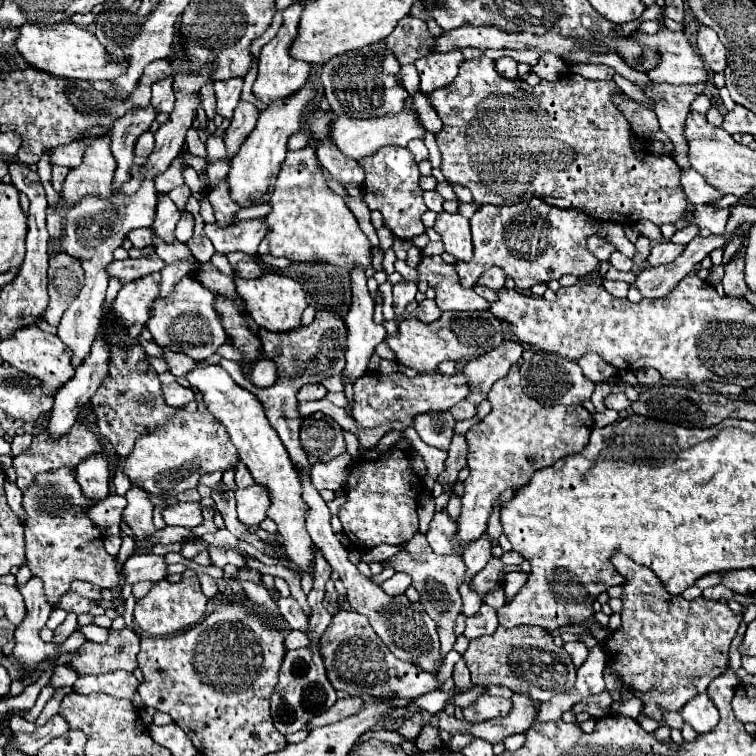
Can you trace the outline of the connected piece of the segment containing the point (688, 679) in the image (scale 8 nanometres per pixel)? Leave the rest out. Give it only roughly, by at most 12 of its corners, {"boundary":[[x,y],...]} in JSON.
{"boundary":[[623,554],[607,668],[663,722],[729,670],[741,616]]}

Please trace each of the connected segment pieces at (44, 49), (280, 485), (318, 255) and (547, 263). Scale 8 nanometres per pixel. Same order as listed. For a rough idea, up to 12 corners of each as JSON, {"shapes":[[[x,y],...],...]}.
{"shapes":[[[73,22],[19,28],[17,50],[45,72],[89,82],[129,66]],[[219,364],[185,378],[269,488],[285,558],[305,572],[313,542],[301,484],[255,394]],[[317,140],[289,150],[267,200],[269,254],[351,272],[369,240],[327,186]],[[539,198],[481,206],[463,286],[501,266],[519,290],[599,260],[593,218]]]}

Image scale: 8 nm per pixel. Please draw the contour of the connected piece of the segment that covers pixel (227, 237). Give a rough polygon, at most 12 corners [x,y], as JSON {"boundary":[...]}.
{"boundary":[[261,218],[229,228],[205,224],[219,254],[257,254],[265,236]]}

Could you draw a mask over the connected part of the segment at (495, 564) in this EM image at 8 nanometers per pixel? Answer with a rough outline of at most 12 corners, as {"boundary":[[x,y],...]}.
{"boundary":[[491,556],[479,570],[471,588],[485,598],[487,592],[501,588],[501,558]]}

